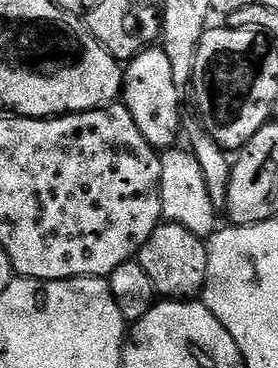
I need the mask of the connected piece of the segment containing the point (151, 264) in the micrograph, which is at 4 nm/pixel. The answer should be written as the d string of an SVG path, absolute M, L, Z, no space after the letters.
M162 223L146 239L140 249L138 260L150 275L157 294L164 299L192 299L203 290L207 277L207 244L186 227L173 223Z

